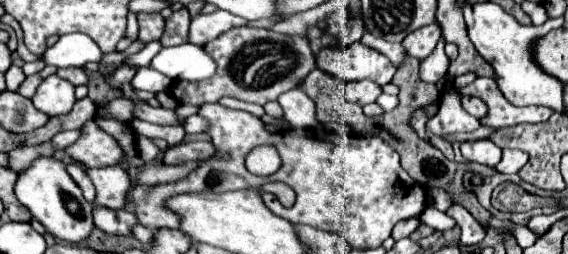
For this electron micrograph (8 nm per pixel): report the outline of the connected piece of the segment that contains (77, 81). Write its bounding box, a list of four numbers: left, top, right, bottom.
[58,67,88,85]

